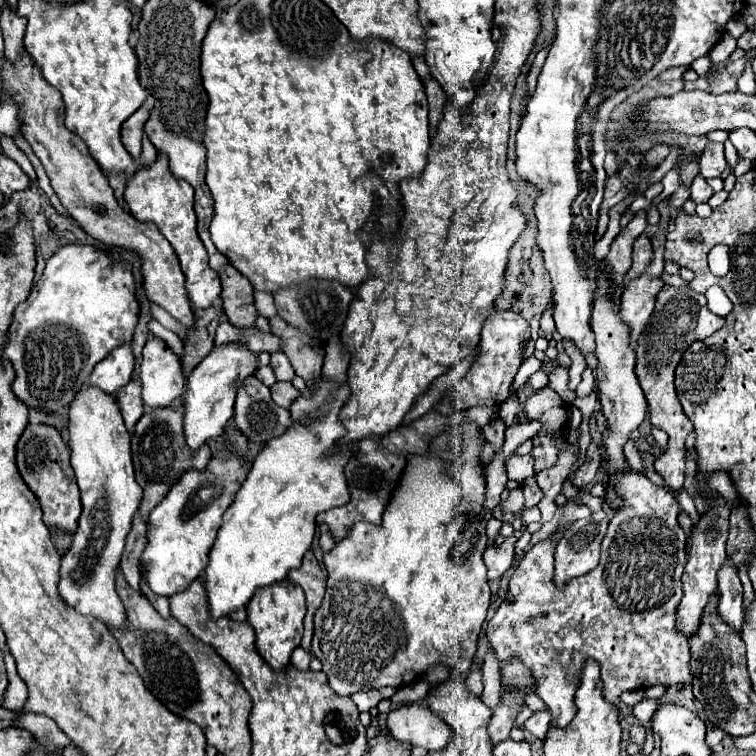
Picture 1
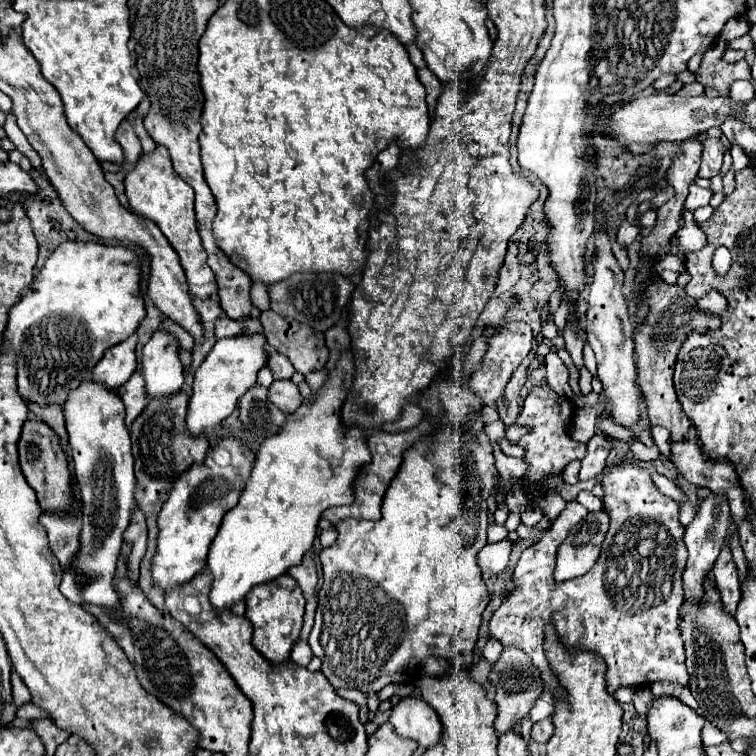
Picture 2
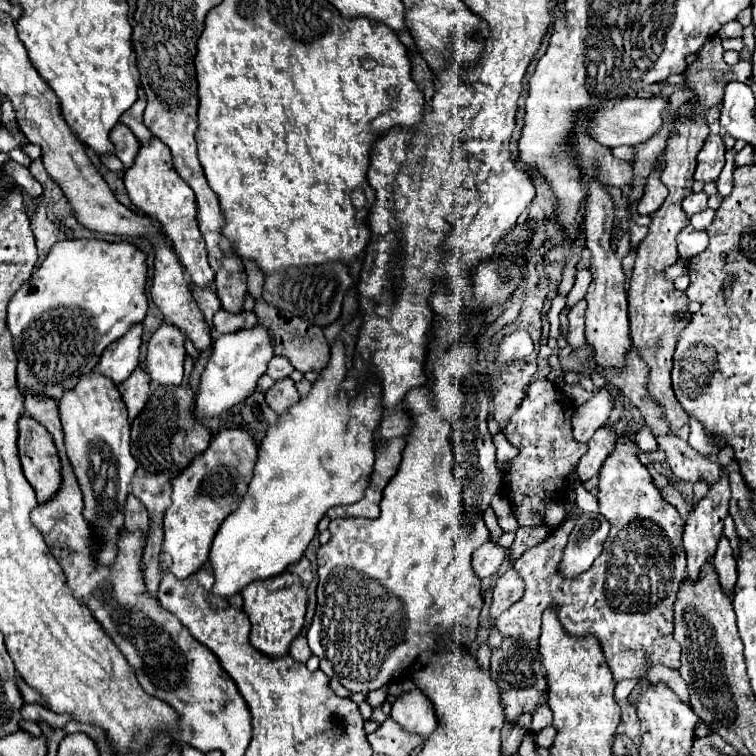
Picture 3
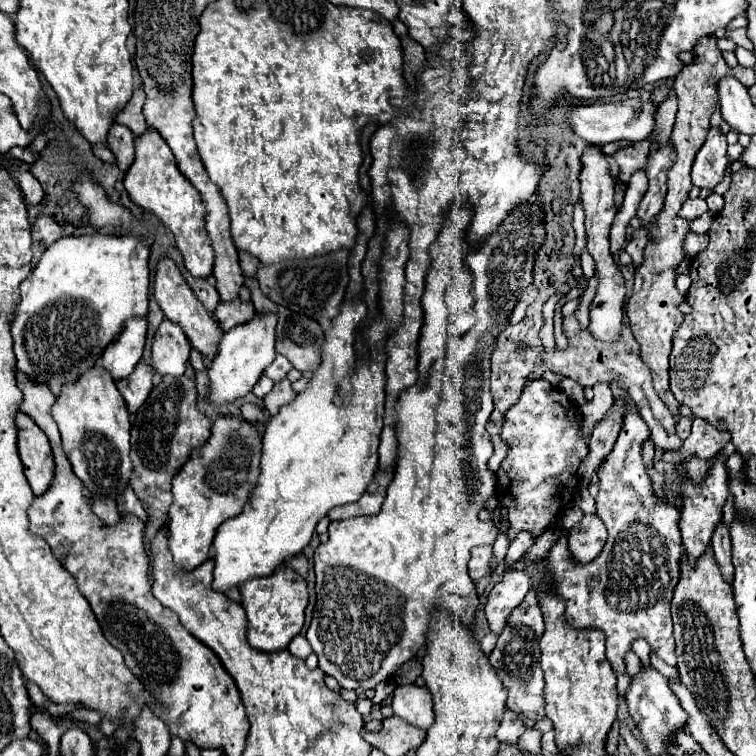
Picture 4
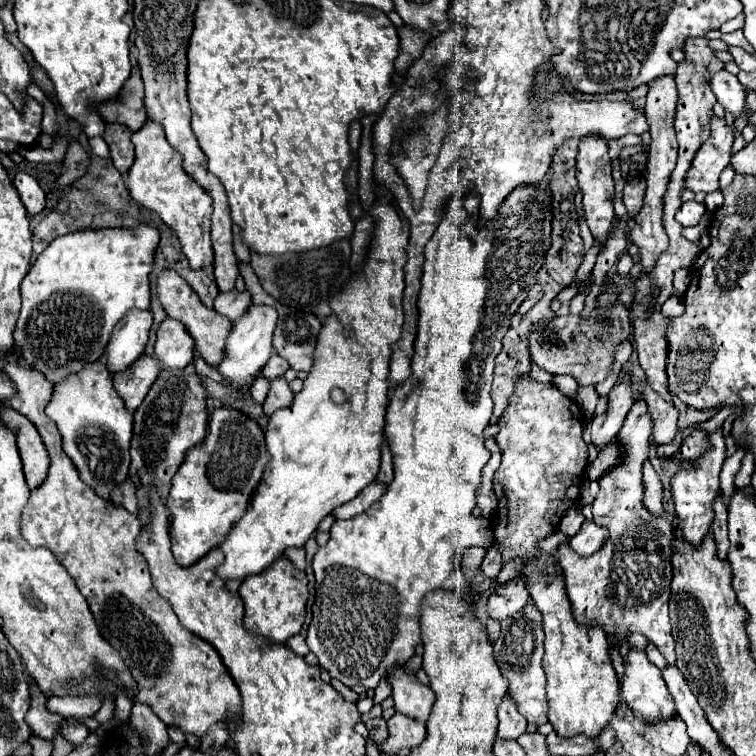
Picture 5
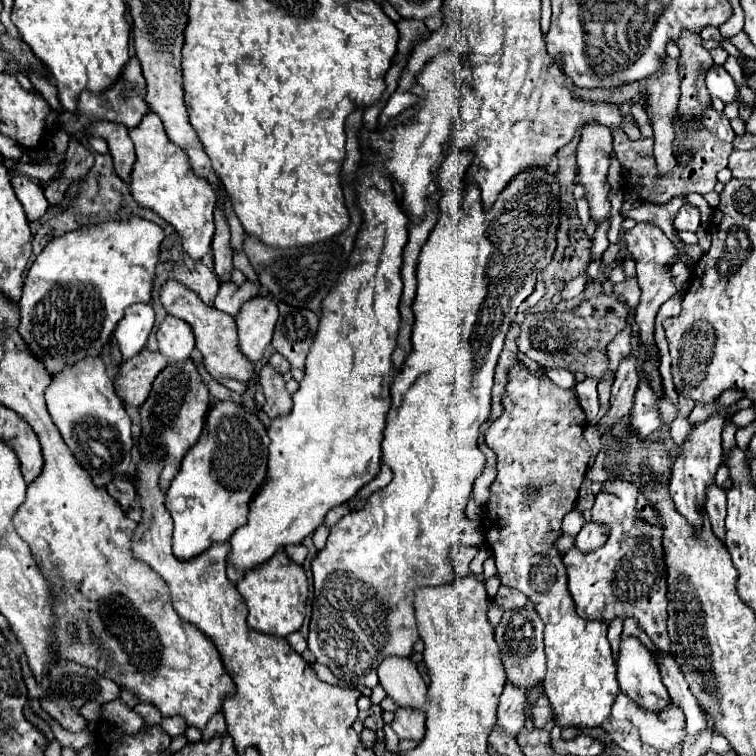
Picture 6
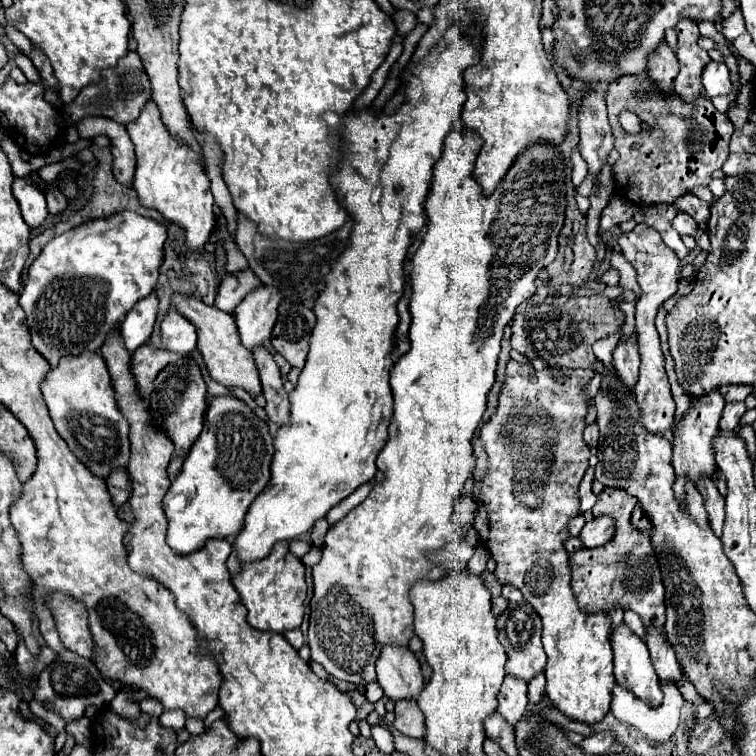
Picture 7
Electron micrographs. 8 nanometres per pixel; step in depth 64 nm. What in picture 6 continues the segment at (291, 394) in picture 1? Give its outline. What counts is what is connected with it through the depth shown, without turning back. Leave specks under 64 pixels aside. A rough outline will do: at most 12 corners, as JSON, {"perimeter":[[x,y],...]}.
{"perimeter":[[270,364],[260,370],[266,396],[264,412],[270,420],[292,408],[282,374]]}

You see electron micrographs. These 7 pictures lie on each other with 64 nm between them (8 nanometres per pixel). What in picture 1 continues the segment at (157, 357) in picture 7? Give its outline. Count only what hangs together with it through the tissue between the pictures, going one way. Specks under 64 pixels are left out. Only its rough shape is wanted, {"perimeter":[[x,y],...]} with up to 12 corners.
{"perimeter":[[138,378],[116,392],[124,424],[134,432],[144,412]]}

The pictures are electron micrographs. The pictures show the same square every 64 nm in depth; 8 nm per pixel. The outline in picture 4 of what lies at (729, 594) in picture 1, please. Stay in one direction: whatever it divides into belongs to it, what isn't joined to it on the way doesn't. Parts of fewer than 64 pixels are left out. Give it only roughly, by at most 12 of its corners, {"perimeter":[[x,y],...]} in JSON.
{"perimeter":[[718,522],[712,536],[716,562],[728,582],[734,578],[730,558],[730,534],[724,522]]}

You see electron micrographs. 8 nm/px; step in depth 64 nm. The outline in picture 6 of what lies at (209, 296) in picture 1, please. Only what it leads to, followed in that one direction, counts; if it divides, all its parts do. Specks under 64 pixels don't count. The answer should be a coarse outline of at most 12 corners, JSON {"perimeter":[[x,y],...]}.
{"perimeter":[[156,112],[130,128],[134,200],[206,258],[216,194]]}

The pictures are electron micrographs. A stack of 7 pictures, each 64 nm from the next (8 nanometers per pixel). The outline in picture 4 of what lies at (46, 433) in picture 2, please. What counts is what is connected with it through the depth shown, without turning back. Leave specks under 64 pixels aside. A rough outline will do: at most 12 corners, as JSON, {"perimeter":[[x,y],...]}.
{"perimeter":[[18,412],[18,450],[32,492],[54,478],[52,448],[30,416]]}

